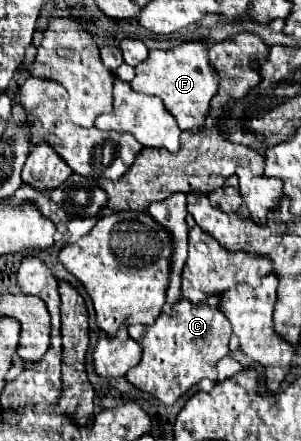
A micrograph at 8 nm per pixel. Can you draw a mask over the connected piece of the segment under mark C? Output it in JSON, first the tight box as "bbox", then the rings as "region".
{"bbox":[126,299,232,405],"region":[[[180,299],[166,309],[154,325],[130,325],[128,333],[142,345],[142,361],[126,373],[126,379],[138,389],[158,397],[164,405],[172,405],[192,385],[204,377],[216,381],[216,363],[228,355],[232,325],[218,305],[192,303]]]}

